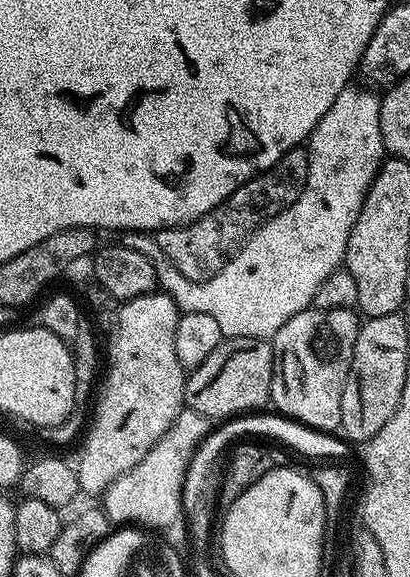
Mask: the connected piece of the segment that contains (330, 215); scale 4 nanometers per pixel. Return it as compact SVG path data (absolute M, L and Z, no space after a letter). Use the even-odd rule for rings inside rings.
M365 88L343 89L331 110L319 118L319 126L315 126L307 141L307 182L299 198L290 208L260 224L210 280L195 282L183 278L159 250L159 242L152 233L124 232L118 237L122 248L139 250L155 266L160 291L177 303L178 313L208 314L215 318L225 338L246 336L263 340L272 338L295 314L312 305L323 278L329 278L345 263L347 238L351 238L355 218L363 210L363 202L386 155L379 134L381 96Z

